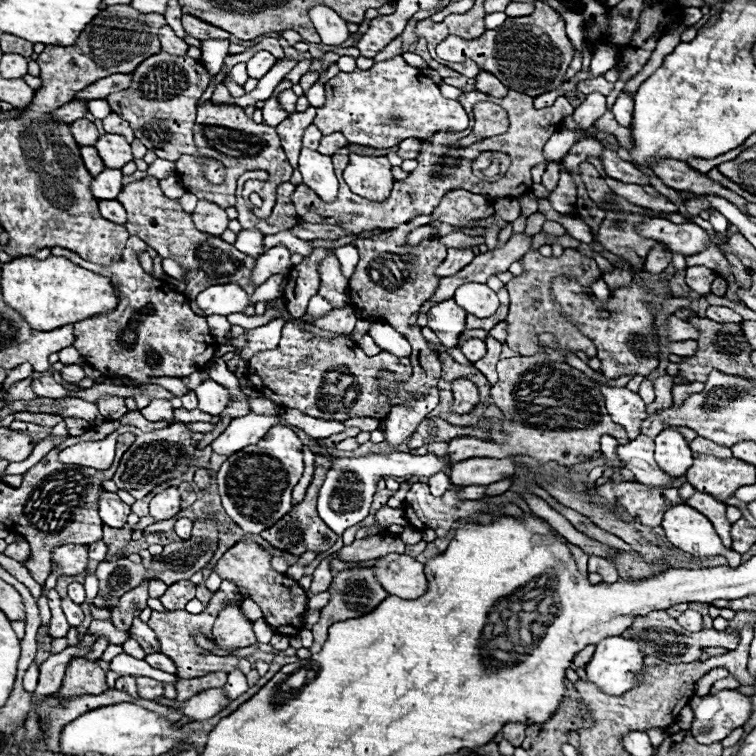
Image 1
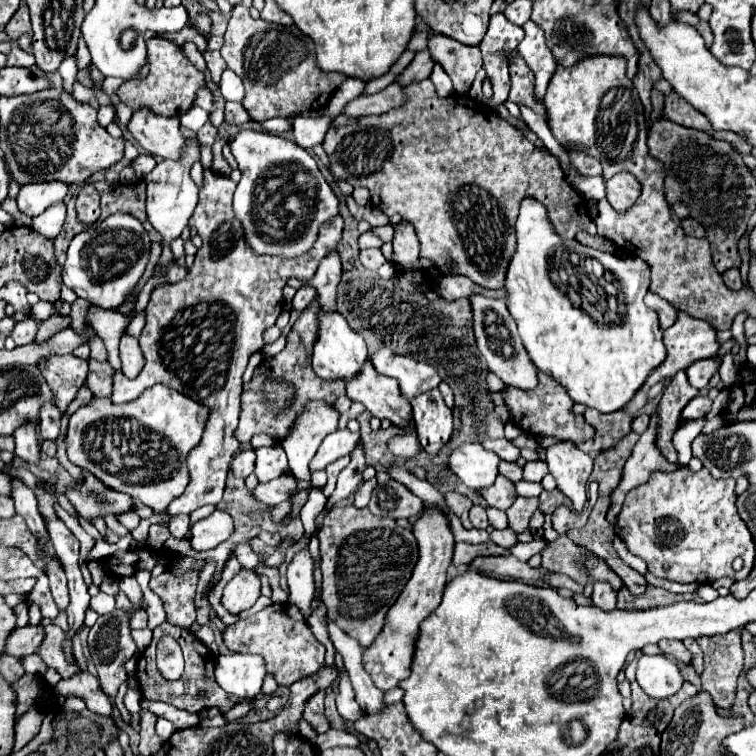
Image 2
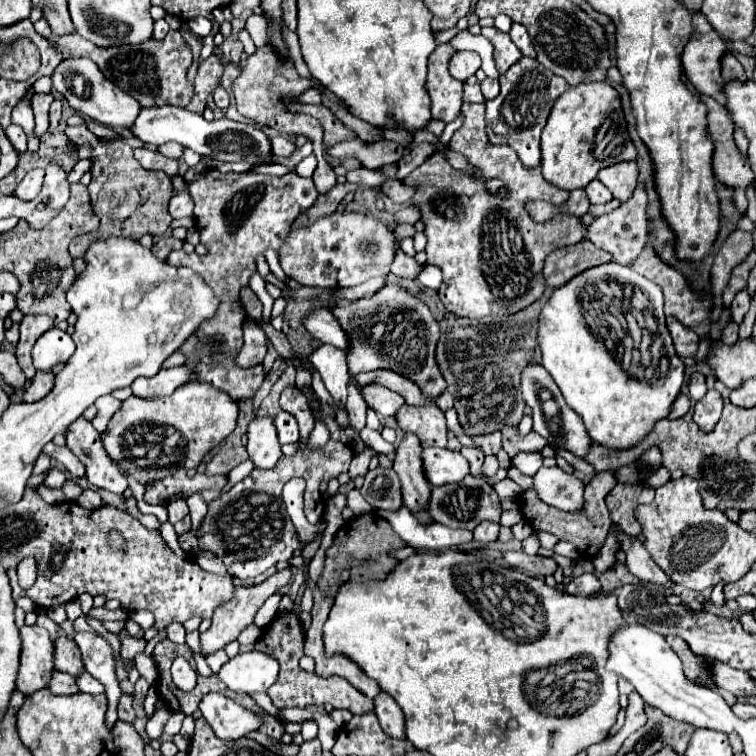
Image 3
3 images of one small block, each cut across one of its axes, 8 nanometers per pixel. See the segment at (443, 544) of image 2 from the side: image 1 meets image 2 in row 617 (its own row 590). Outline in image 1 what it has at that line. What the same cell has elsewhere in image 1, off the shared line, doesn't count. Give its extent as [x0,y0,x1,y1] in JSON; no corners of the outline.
[376,554,428,598]

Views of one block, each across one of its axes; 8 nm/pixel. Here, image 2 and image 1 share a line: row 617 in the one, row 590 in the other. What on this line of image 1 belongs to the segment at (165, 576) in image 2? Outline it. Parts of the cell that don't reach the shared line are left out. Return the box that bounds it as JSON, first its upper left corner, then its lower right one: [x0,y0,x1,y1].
[160,580,196,610]

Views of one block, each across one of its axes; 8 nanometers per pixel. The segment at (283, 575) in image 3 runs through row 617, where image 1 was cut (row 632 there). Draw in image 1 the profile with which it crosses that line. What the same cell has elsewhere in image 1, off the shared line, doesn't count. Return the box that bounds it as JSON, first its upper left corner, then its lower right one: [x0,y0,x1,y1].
[214,602,256,650]

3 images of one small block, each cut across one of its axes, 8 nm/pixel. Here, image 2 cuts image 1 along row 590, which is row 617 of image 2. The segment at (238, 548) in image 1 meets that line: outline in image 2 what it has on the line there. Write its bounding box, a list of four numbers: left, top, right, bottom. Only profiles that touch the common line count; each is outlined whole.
[224,602,324,686]

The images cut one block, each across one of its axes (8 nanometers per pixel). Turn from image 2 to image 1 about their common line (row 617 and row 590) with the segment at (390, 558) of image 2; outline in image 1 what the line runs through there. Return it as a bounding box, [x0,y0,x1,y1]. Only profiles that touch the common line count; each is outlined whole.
[310,568,388,654]

